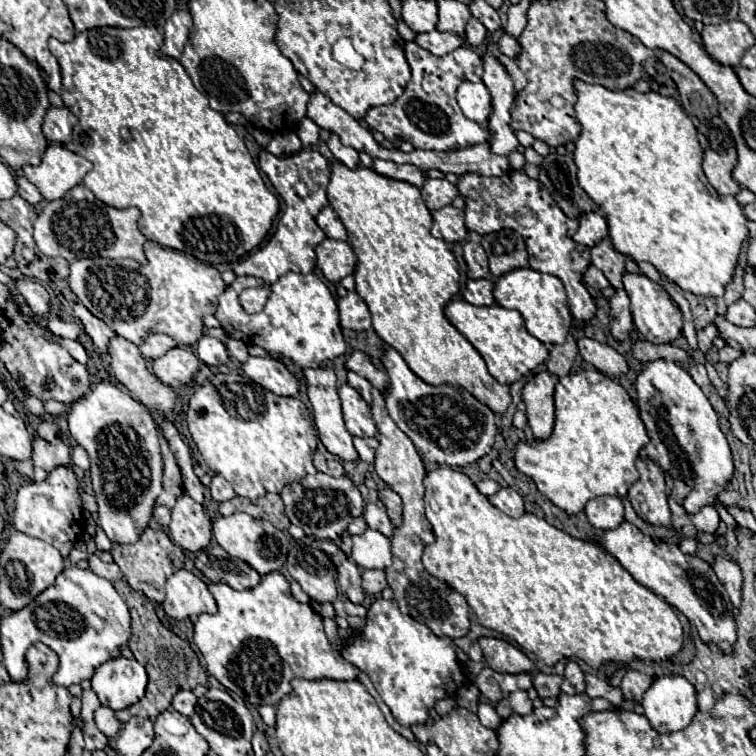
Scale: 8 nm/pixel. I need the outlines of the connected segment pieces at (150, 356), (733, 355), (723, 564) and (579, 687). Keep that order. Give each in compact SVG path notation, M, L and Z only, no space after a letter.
M152 334L148 336L148 340L140 346L140 352L146 360L156 360L160 356L164 356L168 350L180 346L172 336L168 334Z
M726 345L718 352L719 362L726 364L728 366L731 362L740 357L741 354L742 353L740 351L737 351L731 346Z
M716 556L714 558L714 564L712 564L718 580L724 584L728 596L730 596L730 602L734 606L740 606L740 592L742 592L742 572L738 568L738 564L734 560L728 560L728 558L722 558L722 556Z
M576 662L566 664L564 672L564 682L562 682L562 692L566 694L582 694L586 690L584 686L584 674Z

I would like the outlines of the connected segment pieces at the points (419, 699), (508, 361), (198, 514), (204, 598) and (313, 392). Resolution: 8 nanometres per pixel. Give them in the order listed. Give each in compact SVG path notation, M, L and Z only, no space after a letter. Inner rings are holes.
M378 598L368 608L364 630L350 646L342 648L342 654L368 674L394 720L402 726L412 726L426 722L434 702L444 696L454 696L462 686L464 676L454 650L456 644L452 638L438 638L426 624L402 614L396 600Z
M452 300L446 306L448 320L468 338L468 342L484 358L488 372L500 384L512 384L522 378L524 370L534 370L536 366L548 362L548 348L536 340L524 326L524 318L518 310L508 310L502 306L472 306L466 300ZM522 366L522 370L520 370Z
M182 494L172 508L172 522L168 526L172 540L188 552L204 550L212 540L212 522L202 504Z
M190 570L174 572L166 580L166 600L162 608L168 616L176 620L218 612L218 606L208 592L206 582L194 576Z
M304 368L304 378L308 384L308 398L310 398L310 404L314 408L314 422L316 422L318 436L320 436L322 444L326 446L326 450L330 454L338 456L340 460L346 460L346 462L358 460L358 452L352 444L352 434L346 430L346 424L344 424L334 370L332 368Z

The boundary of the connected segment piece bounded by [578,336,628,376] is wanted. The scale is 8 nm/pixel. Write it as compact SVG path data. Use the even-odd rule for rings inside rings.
M580 336L578 338L578 350L586 362L596 366L606 376L622 376L628 372L626 358L606 344L600 344L596 340Z

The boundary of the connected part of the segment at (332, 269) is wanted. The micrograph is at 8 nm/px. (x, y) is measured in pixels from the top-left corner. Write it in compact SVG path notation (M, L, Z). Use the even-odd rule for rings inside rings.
M326 238L322 244L316 246L318 268L322 270L324 278L338 284L344 276L354 274L356 270L356 254L348 242Z

